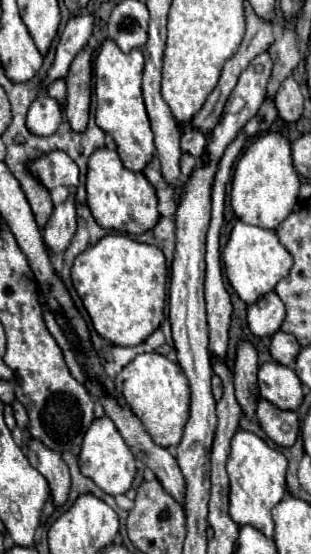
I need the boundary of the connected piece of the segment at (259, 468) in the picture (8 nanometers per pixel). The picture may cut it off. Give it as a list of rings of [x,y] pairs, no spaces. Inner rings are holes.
[[[246,430],[236,432],[232,438],[232,450],[226,468],[230,476],[230,518],[238,526],[250,524],[264,536],[274,536],[274,522],[270,512],[286,494],[286,466],[286,456],[270,448],[262,438]]]

